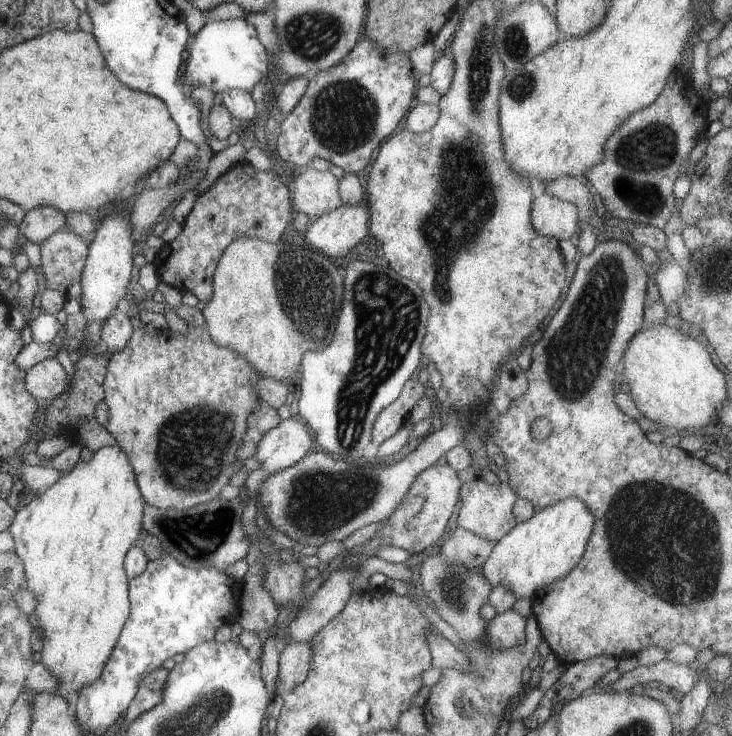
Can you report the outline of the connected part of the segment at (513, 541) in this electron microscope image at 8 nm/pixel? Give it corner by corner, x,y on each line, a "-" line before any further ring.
575,496
549,502
545,508
534,510
529,520
517,522
494,544
482,563
482,574
491,580
493,587
503,584
509,588
515,594
515,599
523,597
531,600
539,588
563,578
579,562
593,524
594,519
587,510
587,504

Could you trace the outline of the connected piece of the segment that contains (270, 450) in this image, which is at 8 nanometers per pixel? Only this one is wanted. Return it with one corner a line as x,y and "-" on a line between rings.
290,417
280,422
272,430
269,430
259,442
257,442
257,450
253,454
253,458
259,462
260,470
265,470
269,474
285,470
289,466
295,464
309,453
311,446
311,434
307,424
302,422
298,417

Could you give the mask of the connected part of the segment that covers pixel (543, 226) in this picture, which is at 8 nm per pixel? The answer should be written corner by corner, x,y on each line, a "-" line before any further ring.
546,193
531,204
531,227
540,236
553,236
557,241
570,239
578,232
579,214
571,202
556,200

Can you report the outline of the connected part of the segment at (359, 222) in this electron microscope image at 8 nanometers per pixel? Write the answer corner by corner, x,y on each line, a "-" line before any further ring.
364,199
352,206
340,203
337,208
312,219
300,242
332,260
345,256
368,231
369,210

